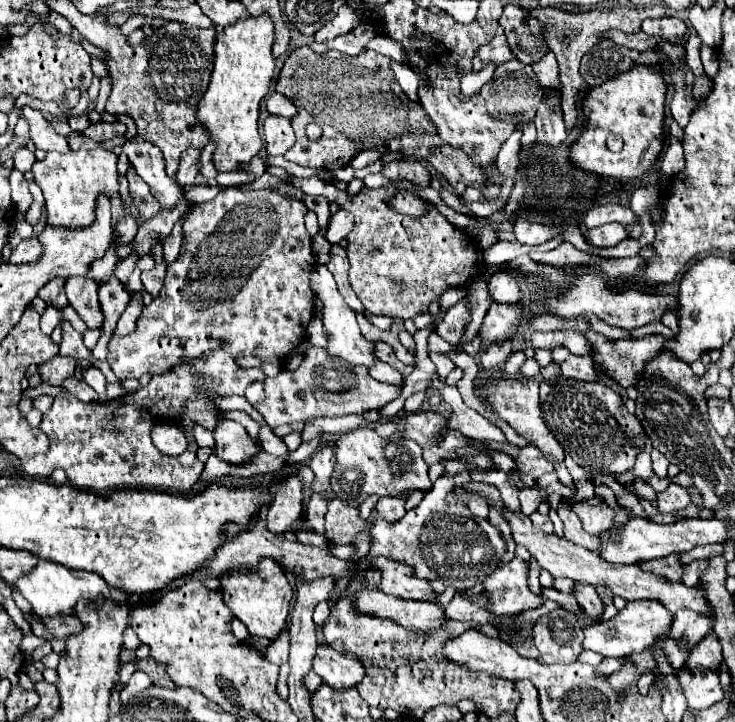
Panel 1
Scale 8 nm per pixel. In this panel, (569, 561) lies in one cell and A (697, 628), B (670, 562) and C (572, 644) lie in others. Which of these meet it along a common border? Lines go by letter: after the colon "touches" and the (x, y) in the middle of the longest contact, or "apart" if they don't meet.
A: touches (694, 612)
B: touches (658, 574)
C: apart

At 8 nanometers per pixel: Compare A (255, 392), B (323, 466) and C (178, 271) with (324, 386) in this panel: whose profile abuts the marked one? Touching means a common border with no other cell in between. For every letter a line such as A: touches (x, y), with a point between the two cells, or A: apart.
A: touches (264, 395)
B: apart
C: touches (276, 375)

